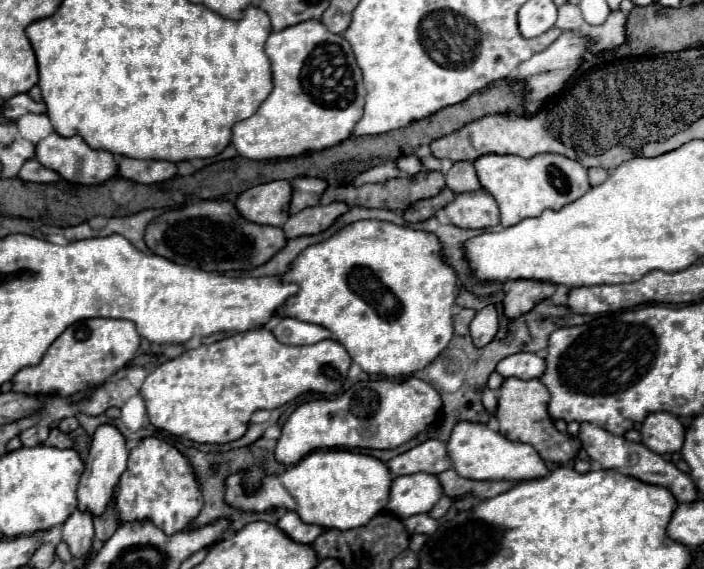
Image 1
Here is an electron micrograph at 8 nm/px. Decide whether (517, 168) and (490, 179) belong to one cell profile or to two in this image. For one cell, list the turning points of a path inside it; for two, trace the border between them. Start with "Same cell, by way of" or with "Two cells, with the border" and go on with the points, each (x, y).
Same cell, by way of (503, 174)

